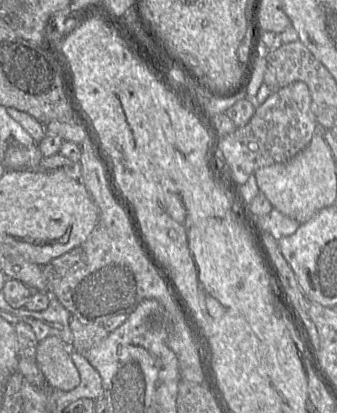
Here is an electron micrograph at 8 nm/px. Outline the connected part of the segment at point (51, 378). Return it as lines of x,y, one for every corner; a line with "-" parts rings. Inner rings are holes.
49,336
39,342
36,351
36,362
43,373
47,385
61,391
71,391
80,384
80,375
71,358
72,345
65,344
59,337

